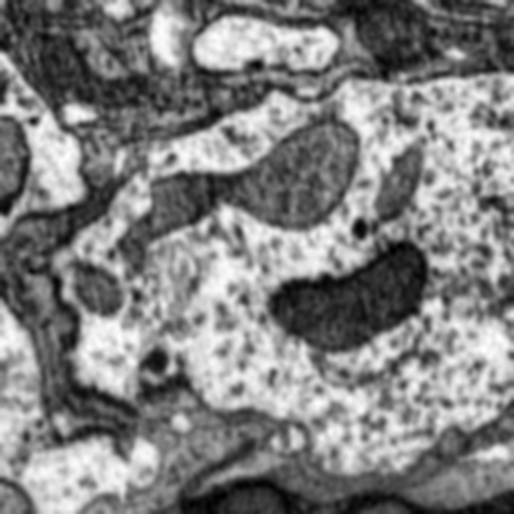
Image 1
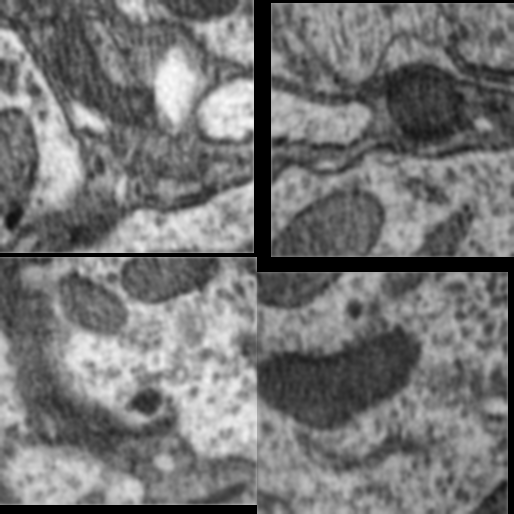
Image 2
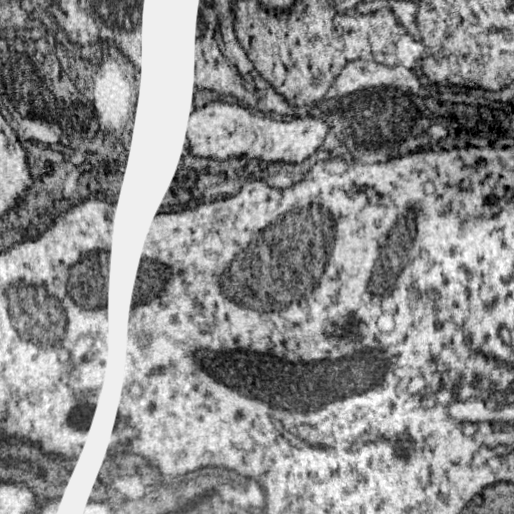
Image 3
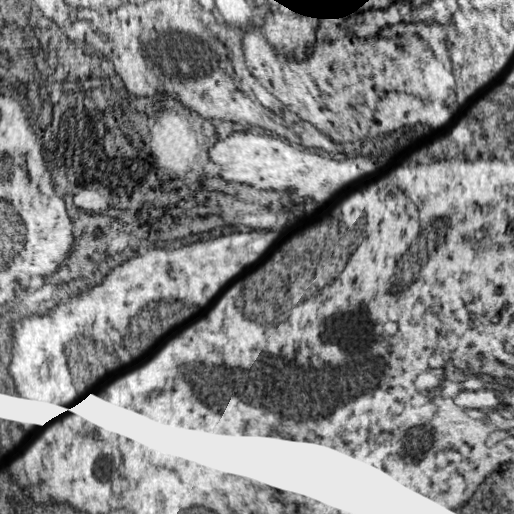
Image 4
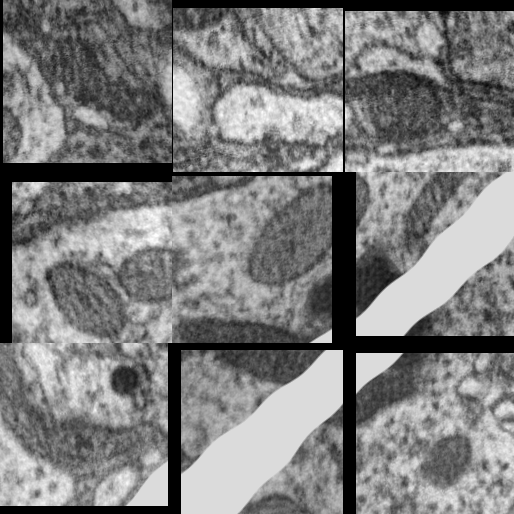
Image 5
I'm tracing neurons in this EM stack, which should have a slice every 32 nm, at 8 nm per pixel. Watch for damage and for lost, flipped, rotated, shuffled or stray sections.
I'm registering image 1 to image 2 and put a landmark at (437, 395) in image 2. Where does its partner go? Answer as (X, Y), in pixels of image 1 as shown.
(450, 305)

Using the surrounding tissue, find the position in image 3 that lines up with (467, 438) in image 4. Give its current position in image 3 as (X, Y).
(451, 457)

